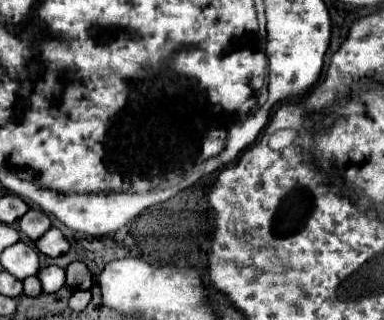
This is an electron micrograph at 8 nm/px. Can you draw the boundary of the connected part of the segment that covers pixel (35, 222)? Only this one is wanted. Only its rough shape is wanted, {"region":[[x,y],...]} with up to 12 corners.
{"region":[[29,210],[19,220],[21,232],[35,242],[51,228],[47,214]]}

